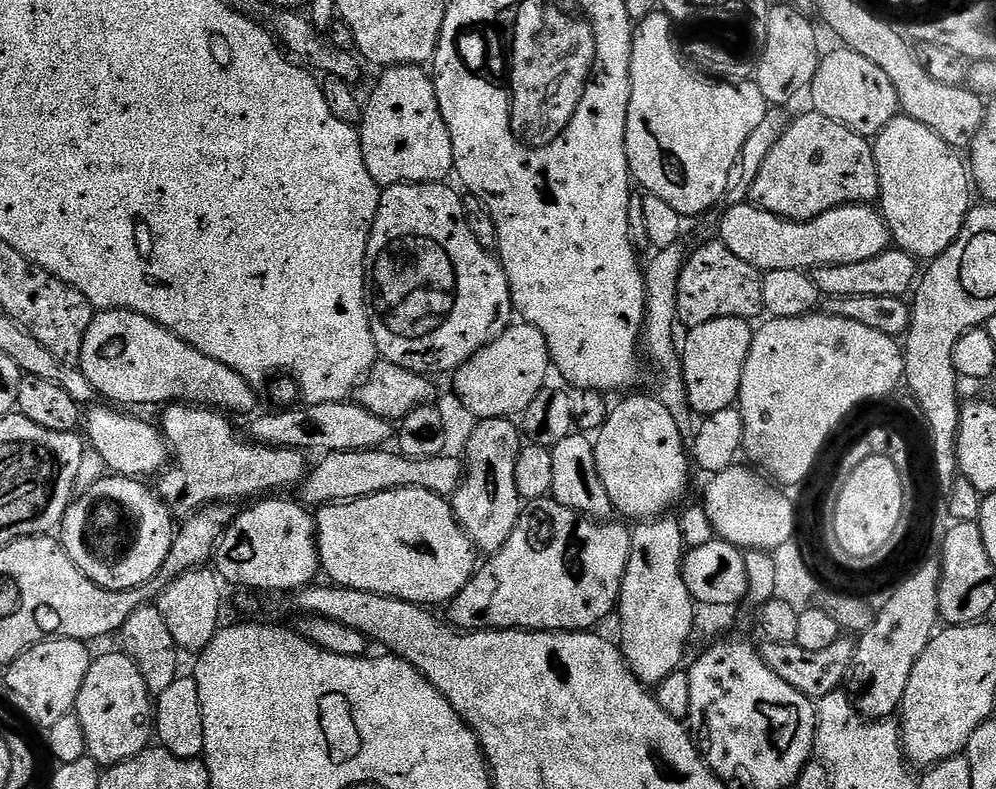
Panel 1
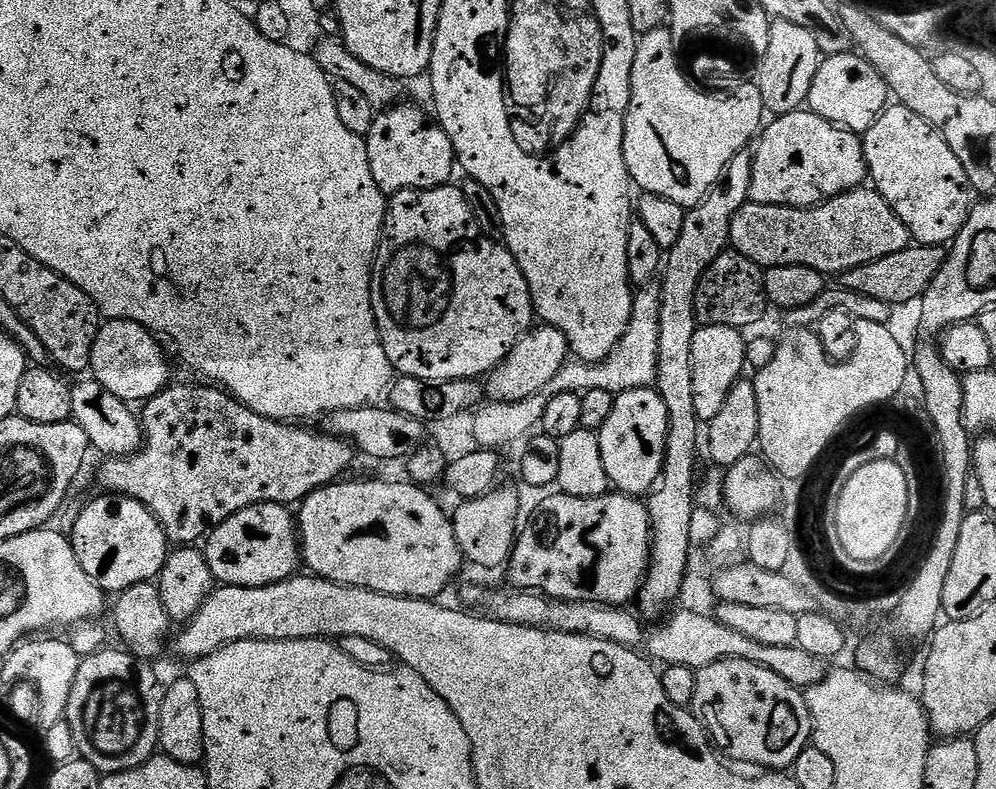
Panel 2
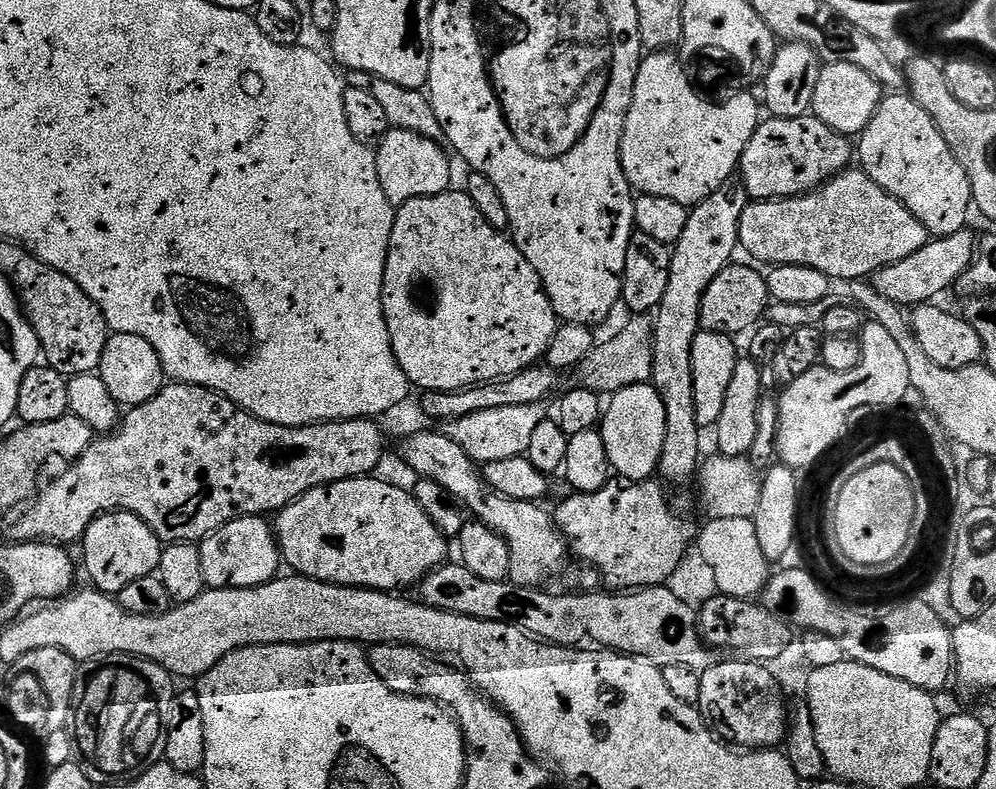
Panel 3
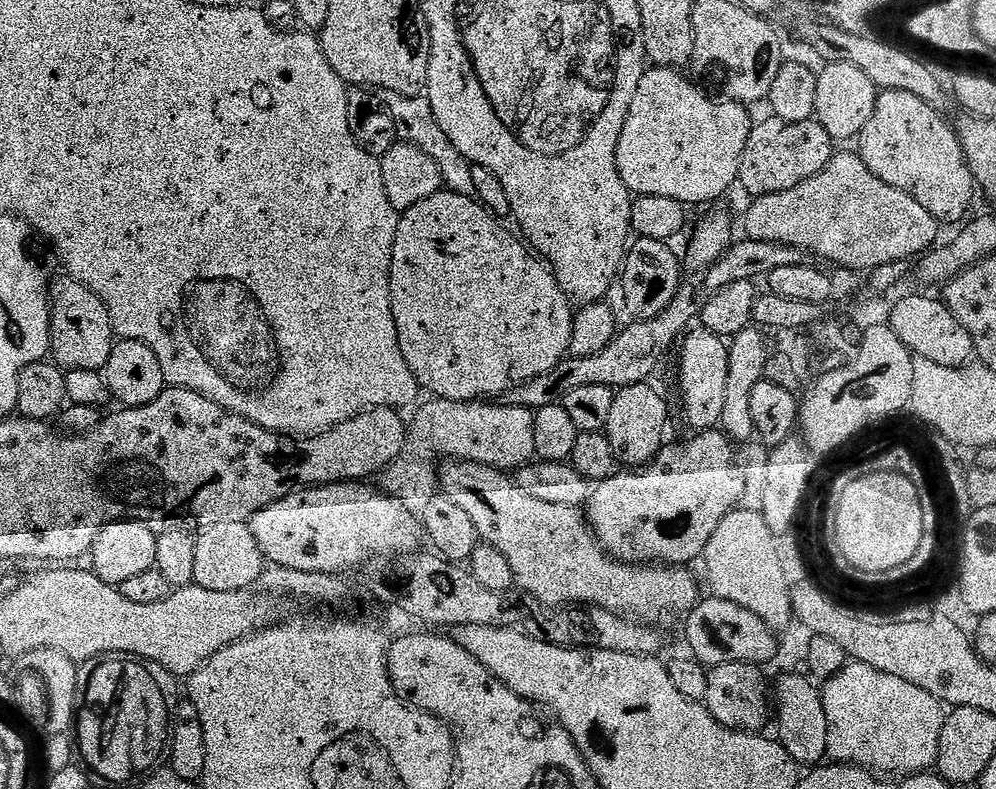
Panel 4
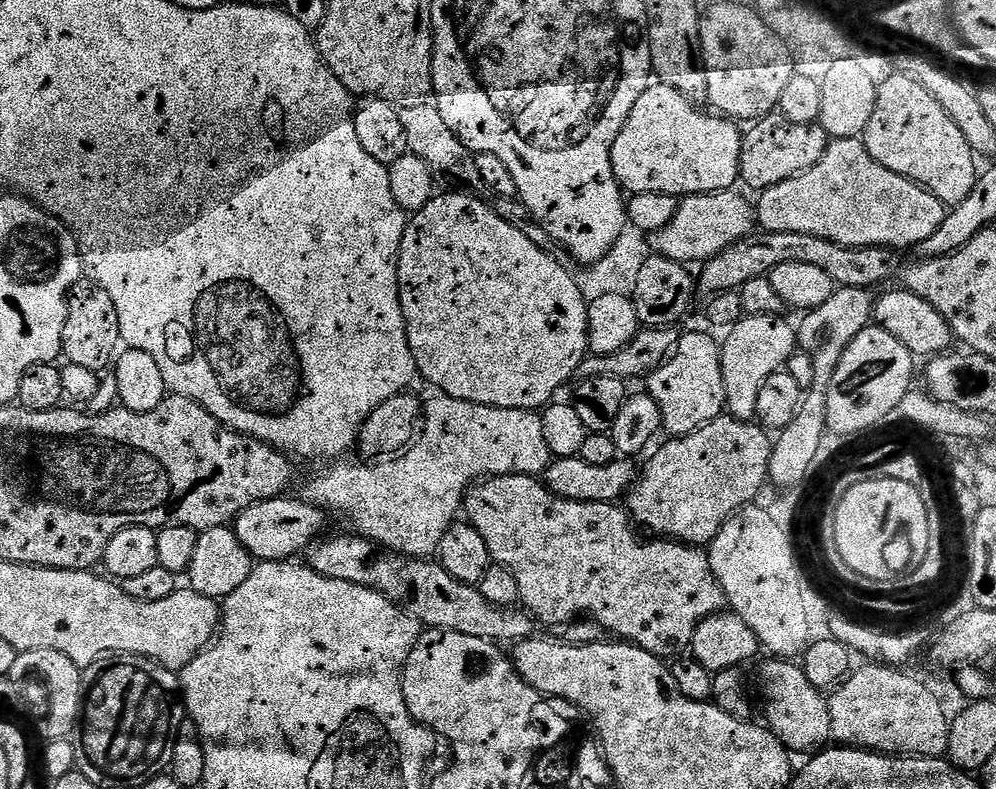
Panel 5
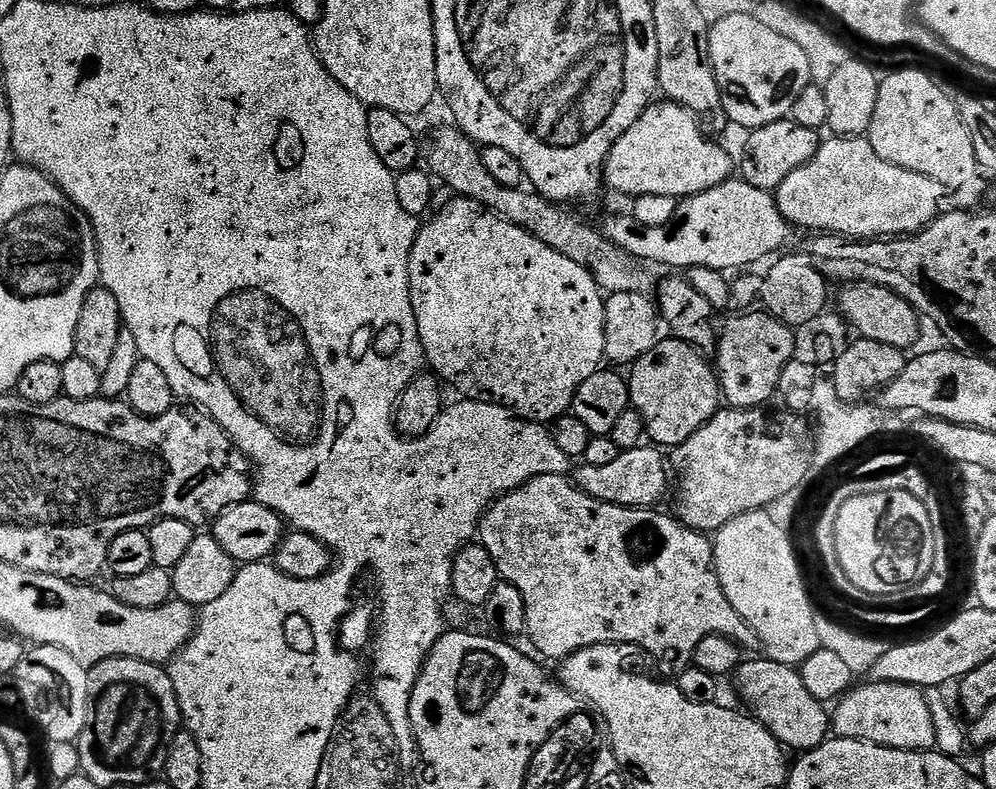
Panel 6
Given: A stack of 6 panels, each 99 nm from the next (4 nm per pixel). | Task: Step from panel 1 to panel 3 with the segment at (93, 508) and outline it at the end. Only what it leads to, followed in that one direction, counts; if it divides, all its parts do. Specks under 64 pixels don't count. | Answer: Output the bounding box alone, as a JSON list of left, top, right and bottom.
[82,512,162,594]

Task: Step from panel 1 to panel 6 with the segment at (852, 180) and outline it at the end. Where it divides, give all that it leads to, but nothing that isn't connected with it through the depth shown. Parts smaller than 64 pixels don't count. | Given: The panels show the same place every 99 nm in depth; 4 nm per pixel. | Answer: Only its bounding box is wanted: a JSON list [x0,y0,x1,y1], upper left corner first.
[738,118,822,193]

